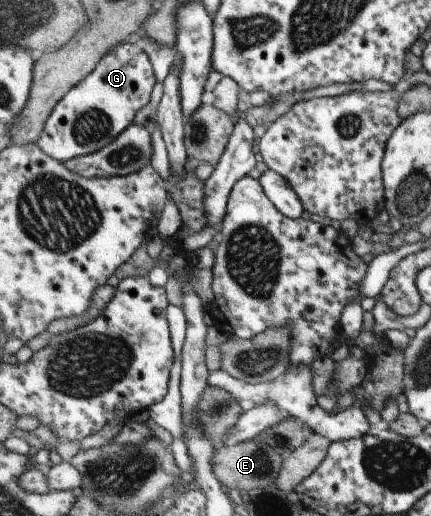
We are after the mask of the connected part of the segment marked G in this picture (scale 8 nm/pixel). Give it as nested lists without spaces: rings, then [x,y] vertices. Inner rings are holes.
[[[140,42],[120,43],[58,103],[37,144],[46,155],[63,164],[70,159],[100,151],[110,145],[120,133],[124,133],[128,125],[132,125],[136,113],[142,107],[150,105],[156,83],[154,65],[143,45]]]

